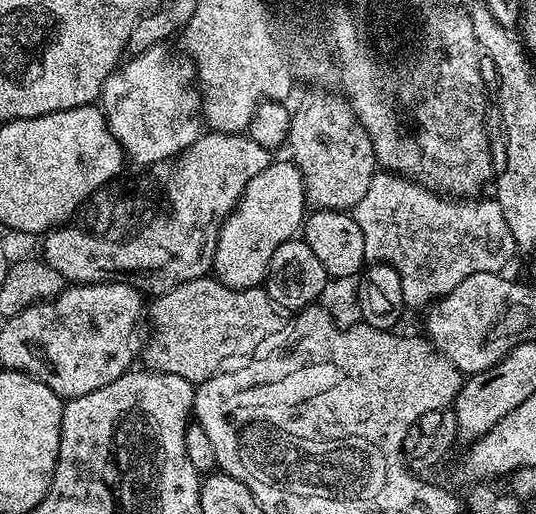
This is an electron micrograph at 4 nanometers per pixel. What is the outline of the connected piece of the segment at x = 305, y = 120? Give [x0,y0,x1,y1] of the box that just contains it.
[289,91,376,212]

